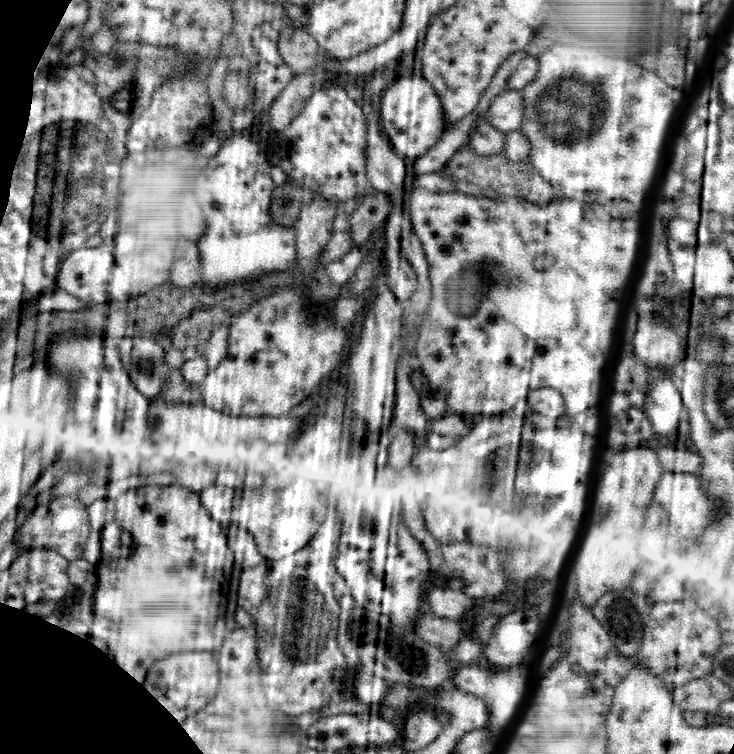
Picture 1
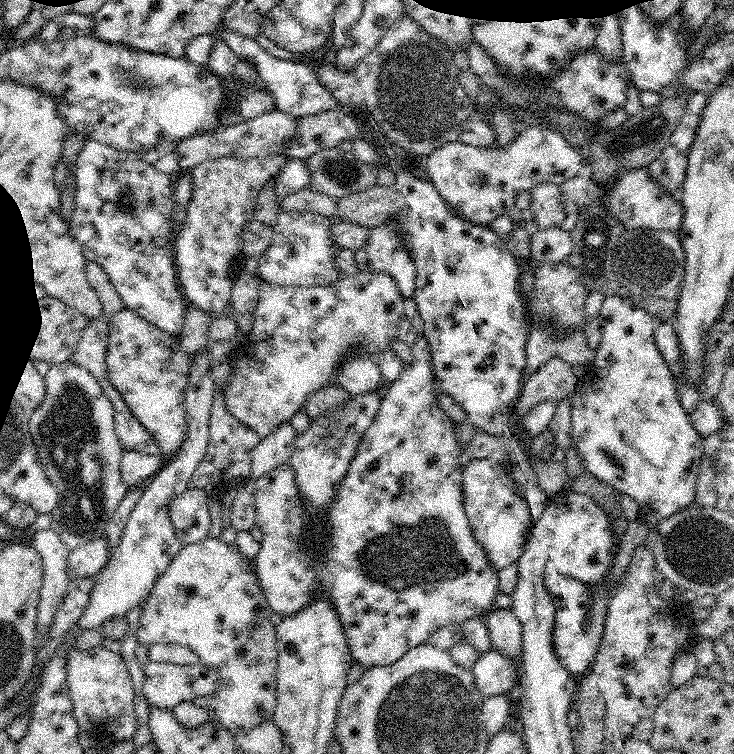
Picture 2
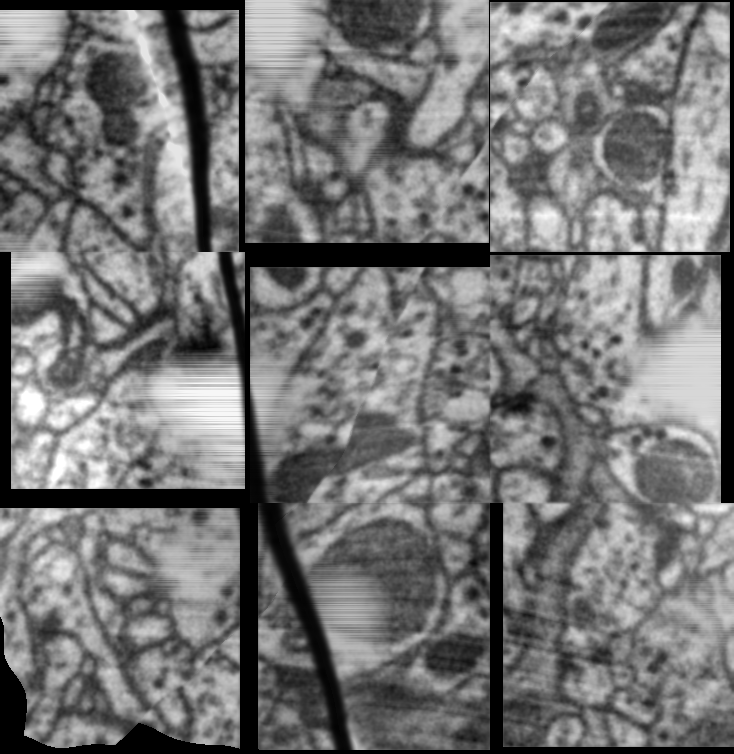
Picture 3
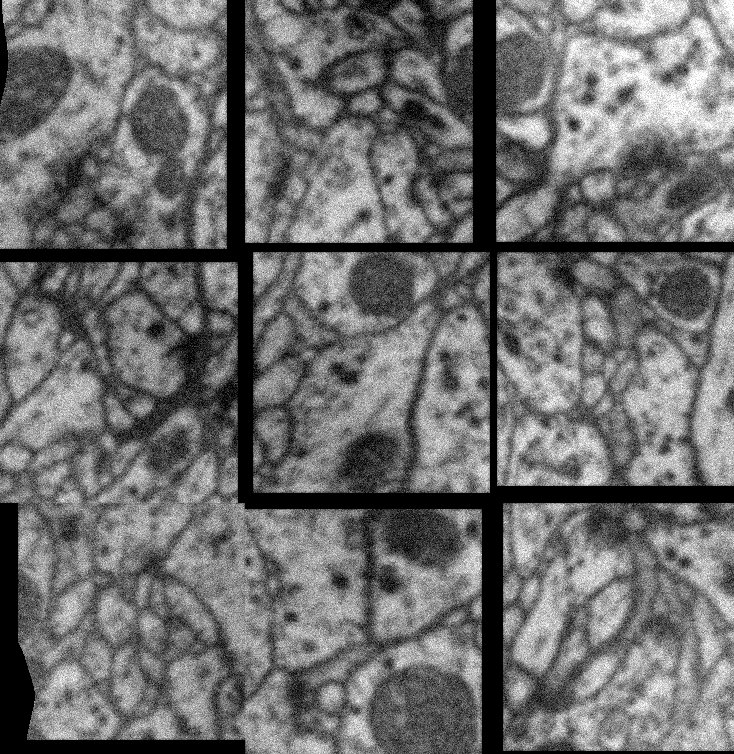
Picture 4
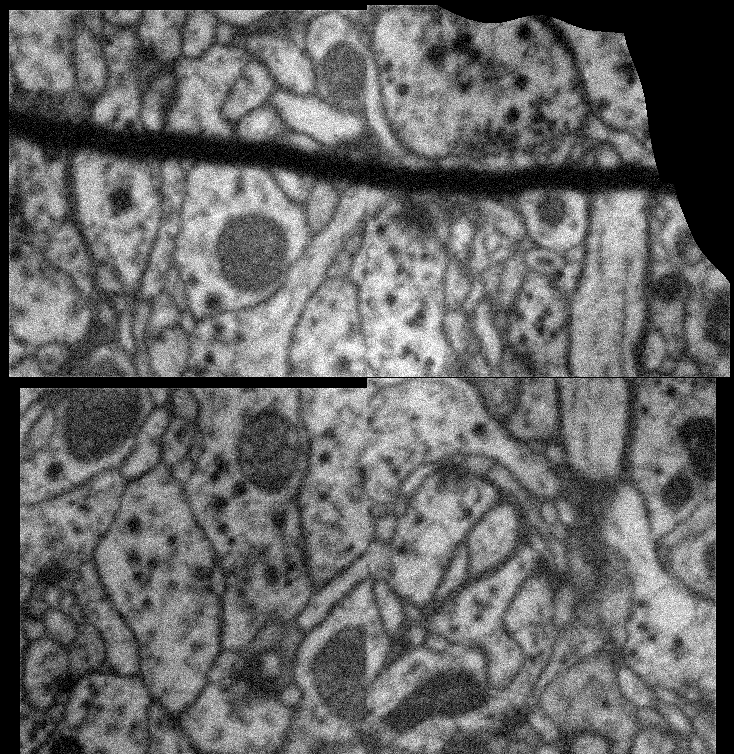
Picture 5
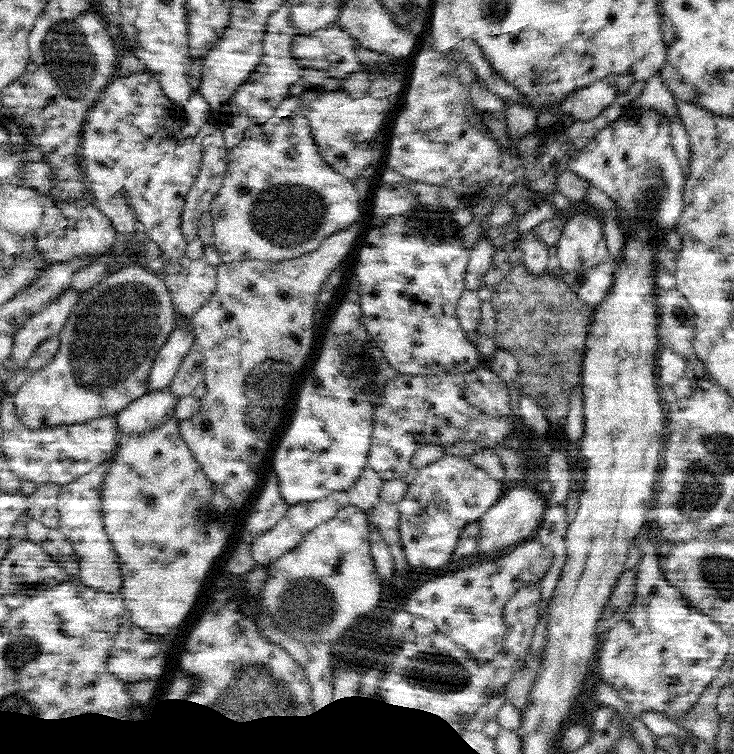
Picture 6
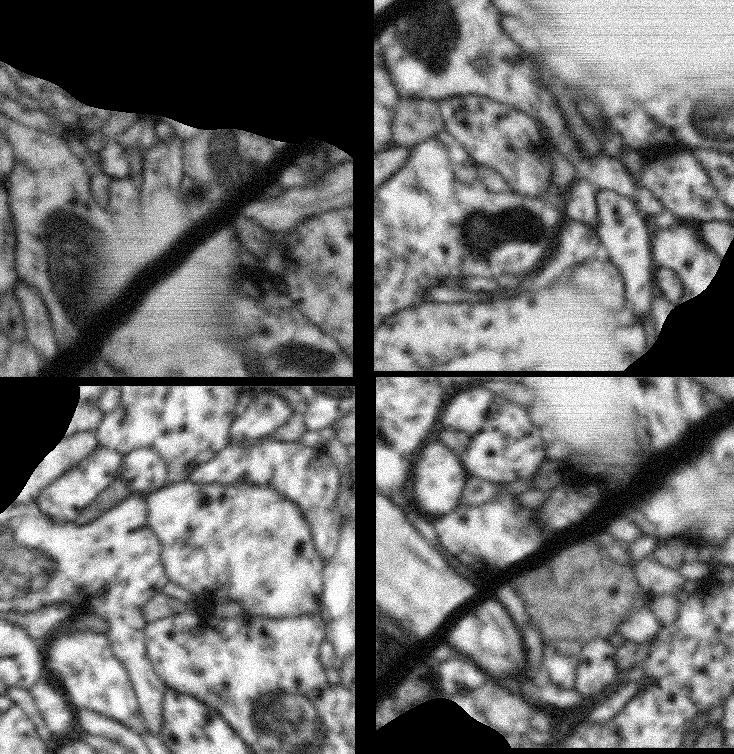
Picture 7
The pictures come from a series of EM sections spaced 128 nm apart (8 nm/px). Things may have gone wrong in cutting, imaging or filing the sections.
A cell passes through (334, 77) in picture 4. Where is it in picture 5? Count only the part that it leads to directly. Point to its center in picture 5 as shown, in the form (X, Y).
(255, 86)

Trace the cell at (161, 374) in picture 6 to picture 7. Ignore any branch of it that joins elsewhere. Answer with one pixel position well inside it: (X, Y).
(39, 332)

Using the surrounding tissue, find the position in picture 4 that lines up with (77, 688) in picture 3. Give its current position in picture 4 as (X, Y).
(136, 721)

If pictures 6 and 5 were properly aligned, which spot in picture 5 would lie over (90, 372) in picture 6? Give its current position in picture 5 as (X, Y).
(81, 444)

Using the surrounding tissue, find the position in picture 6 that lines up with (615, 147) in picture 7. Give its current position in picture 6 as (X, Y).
(250, 25)

